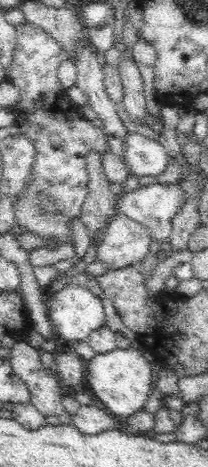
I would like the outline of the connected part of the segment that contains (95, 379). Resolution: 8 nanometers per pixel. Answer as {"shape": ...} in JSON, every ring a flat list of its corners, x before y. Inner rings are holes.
{"shape":[[128,348,95,354,85,361,84,375,87,382,82,386,93,391,93,395,107,408,107,412,120,422,143,408,151,389,151,369,142,349]]}

